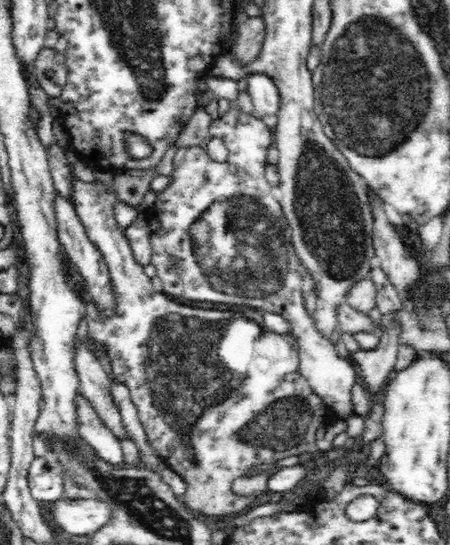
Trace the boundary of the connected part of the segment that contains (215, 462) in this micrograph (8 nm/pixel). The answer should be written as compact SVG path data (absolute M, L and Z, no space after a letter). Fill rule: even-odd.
M73 175L73 179L75 179L74 185L72 185L72 188L74 188L74 193L72 203L74 205L74 209L76 210L76 213L78 214L78 217L81 219L82 224L84 224L86 233L88 238L90 238L90 241L100 250L100 253L104 256L105 262L107 263L107 266L110 270L110 280L112 280L112 288L114 288L114 292L116 292L116 311L114 311L114 316L110 318L106 318L99 309L93 304L92 301L86 302L86 307L84 309L85 316L86 316L86 323L88 324L88 330L87 335L93 339L93 341L96 341L97 343L105 345L105 349L107 350L107 355L110 357L111 361L111 367L113 369L113 373L115 375L115 379L122 383L124 386L127 387L129 390L129 394L131 397L131 402L136 406L137 409L137 416L140 420L140 423L142 424L142 427L144 427L144 431L146 432L147 438L149 439L149 442L151 443L151 446L153 447L154 451L156 451L156 455L162 461L164 461L173 471L175 471L178 475L182 477L182 479L186 482L186 491L184 495L182 495L181 501L186 502L187 507L190 507L191 511L197 512L199 515L206 515L208 516L227 516L229 514L232 514L234 516L235 514L240 513L243 510L250 510L252 509L250 507L250 503L254 501L260 494L259 493L252 493L252 495L236 495L231 491L231 483L239 477L242 476L250 476L248 475L248 469L251 468L254 465L259 465L263 463L274 463L278 459L284 459L284 457L292 457L292 455L300 455L300 453L314 453L314 451L318 451L318 446L316 446L316 431L318 431L318 427L320 425L324 425L324 423L336 423L336 421L341 420L341 416L338 416L336 412L333 411L333 408L328 406L328 413L326 413L326 407L322 405L322 398L321 396L316 395L316 393L313 391L313 388L309 386L309 383L306 381L306 378L304 375L302 375L302 372L299 370L298 367L298 342L297 339L294 339L294 336L290 334L278 334L277 332L272 332L266 329L265 325L261 321L254 321L254 319L246 319L244 317L244 313L242 311L216 311L216 309L200 309L192 306L188 306L186 304L179 304L178 302L174 302L174 300L170 300L166 294L163 292L154 292L154 288L152 288L152 283L150 282L150 277L146 275L144 272L144 268L142 265L138 264L136 262L136 258L134 258L134 252L132 252L132 248L130 248L130 242L128 242L128 238L124 236L124 229L120 229L120 226L118 225L118 222L116 221L115 215L114 215L114 205L117 202L116 197L117 193L115 192L115 185L112 183L112 185L108 185L106 181L102 181L102 179L92 179L90 183L86 183L83 181L78 180L76 176Z

